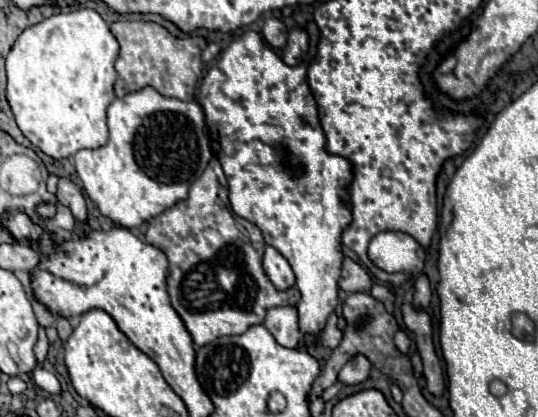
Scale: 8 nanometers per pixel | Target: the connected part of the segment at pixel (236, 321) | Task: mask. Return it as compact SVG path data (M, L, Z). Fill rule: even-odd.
M217 159L191 185L187 201L177 203L149 221L145 241L155 243L167 255L167 291L171 305L197 345L207 345L223 335L243 335L251 325L263 323L267 309L297 305L297 289L279 293L267 279L261 265L265 251L261 231L257 225L233 215L227 197L227 179ZM213 289L221 289L225 295L197 295L201 291L211 293Z

